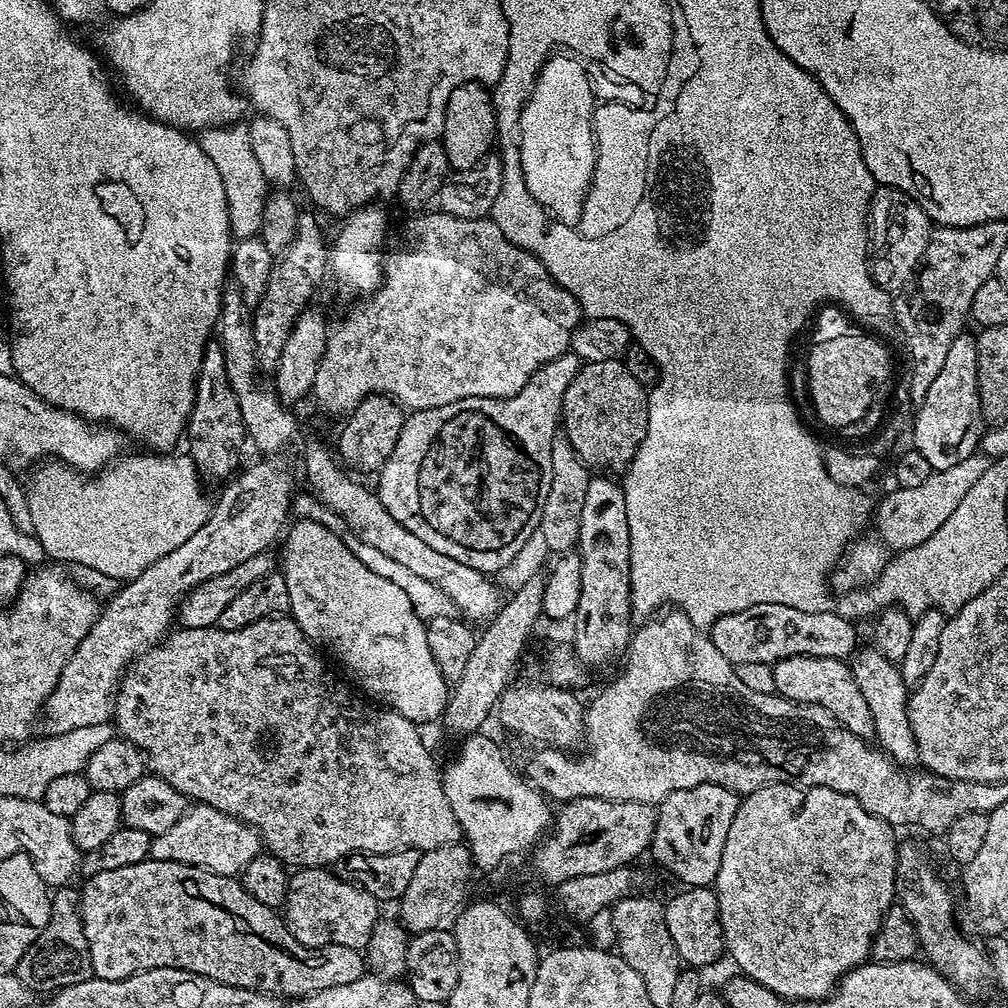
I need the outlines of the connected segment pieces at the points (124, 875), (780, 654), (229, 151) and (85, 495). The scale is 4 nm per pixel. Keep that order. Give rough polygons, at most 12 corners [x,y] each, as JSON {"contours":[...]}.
{"contours":[[[149,858],[78,892],[92,975],[281,998],[358,982],[239,879]],[[766,602],[716,620],[722,658],[847,661],[855,623]],[[248,124],[198,139],[222,177],[233,237],[259,236],[270,185]],[[187,454],[27,489],[49,561],[127,582],[206,522]]]}

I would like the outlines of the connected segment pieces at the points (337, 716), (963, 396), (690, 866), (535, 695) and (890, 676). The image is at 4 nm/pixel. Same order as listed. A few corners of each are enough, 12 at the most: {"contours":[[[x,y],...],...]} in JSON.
{"contours":[[[288,614],[177,627],[115,731],[296,870],[461,843]],[[976,336],[954,338],[914,412],[933,470],[970,458],[986,431]],[[717,784],[658,805],[650,856],[716,883],[741,797]],[[513,682],[498,716],[541,745],[585,743],[585,701],[572,688]],[[877,648],[850,667],[875,743],[908,770],[920,764],[910,685]]]}

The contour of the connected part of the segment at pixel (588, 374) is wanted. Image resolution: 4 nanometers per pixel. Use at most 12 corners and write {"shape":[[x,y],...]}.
{"shape":[[623,359],[581,363],[563,435],[620,474],[646,438],[649,389]]}

